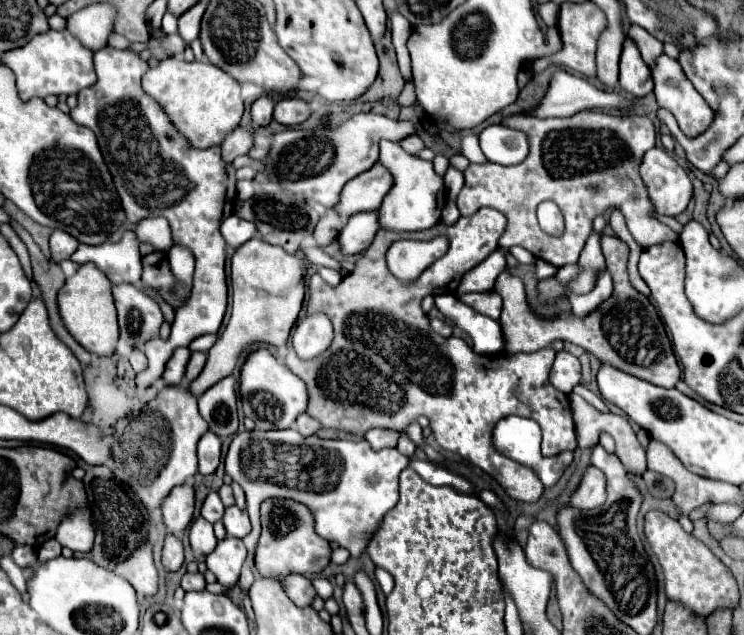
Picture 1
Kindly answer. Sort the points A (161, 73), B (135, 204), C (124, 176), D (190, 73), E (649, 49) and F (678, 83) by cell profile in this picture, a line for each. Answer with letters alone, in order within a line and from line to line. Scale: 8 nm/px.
A D
B C
E
F

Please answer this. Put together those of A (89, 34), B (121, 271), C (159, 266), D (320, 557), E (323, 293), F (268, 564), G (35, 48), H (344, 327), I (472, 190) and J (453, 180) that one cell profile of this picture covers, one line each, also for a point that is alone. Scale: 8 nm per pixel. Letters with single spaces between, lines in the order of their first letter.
A
B
C
D F
E H
G
I
J

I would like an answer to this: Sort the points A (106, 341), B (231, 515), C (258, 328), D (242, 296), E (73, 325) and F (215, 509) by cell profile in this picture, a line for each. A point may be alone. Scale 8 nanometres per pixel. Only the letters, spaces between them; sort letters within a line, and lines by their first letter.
A E
B
C D
F

